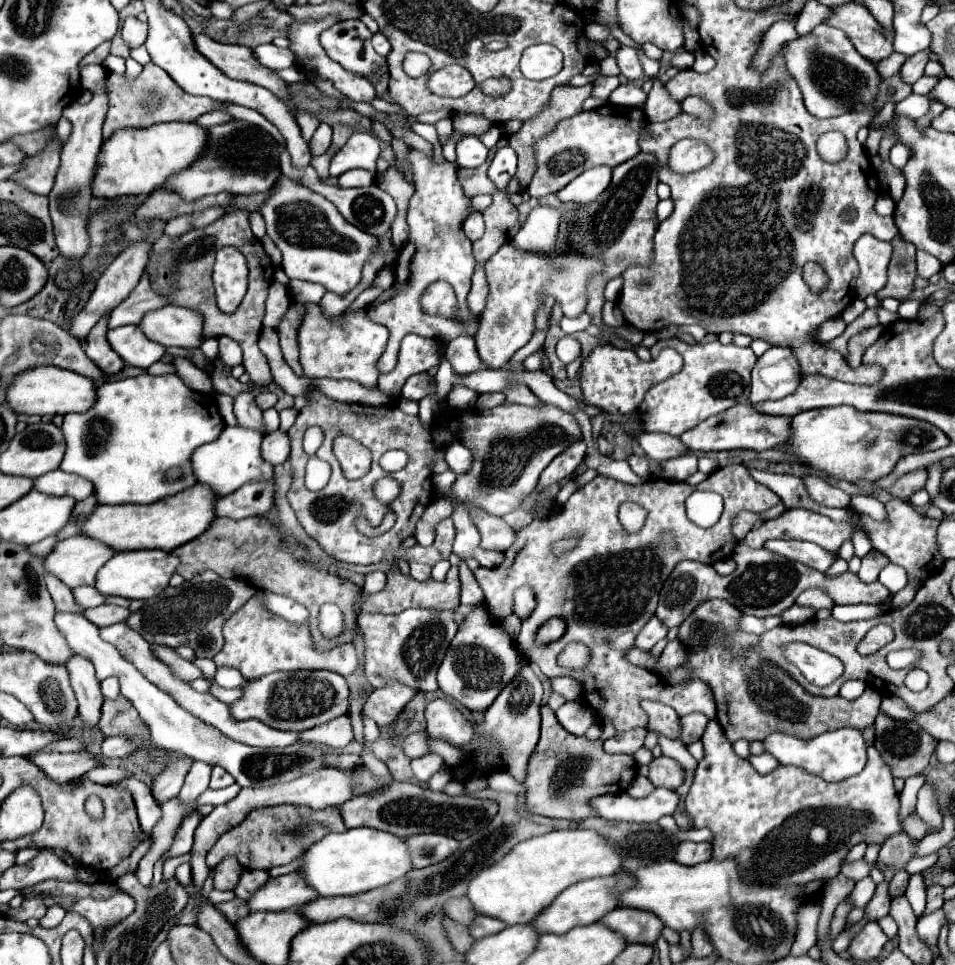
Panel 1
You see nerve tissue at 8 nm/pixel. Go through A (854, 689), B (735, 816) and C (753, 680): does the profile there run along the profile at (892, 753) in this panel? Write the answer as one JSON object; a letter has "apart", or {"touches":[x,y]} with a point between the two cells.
{"A":"apart","B":{"touches":[884,761]},"C":{"touches":[875,717]}}

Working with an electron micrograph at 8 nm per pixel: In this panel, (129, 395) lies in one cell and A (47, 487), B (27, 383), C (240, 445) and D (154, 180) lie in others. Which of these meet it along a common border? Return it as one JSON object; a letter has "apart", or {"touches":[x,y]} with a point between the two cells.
{"A":{"touches":[80,475]},"B":{"touches":[88,409]},"C":{"touches":[197,448]},"D":"apart"}

